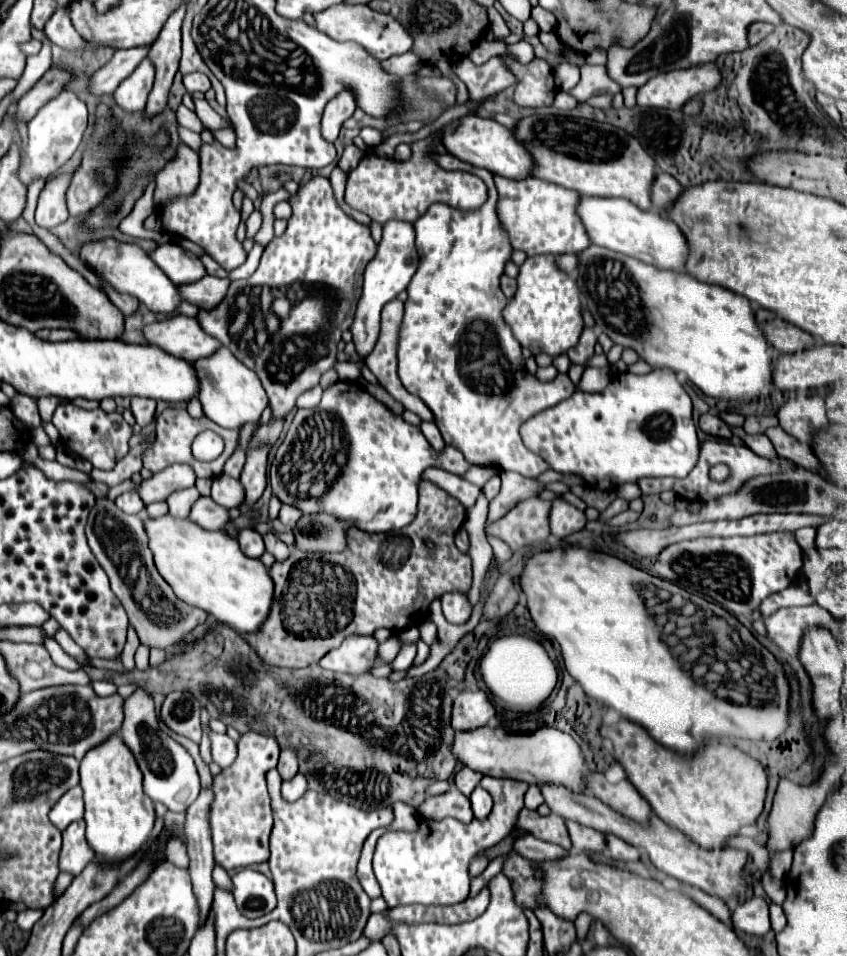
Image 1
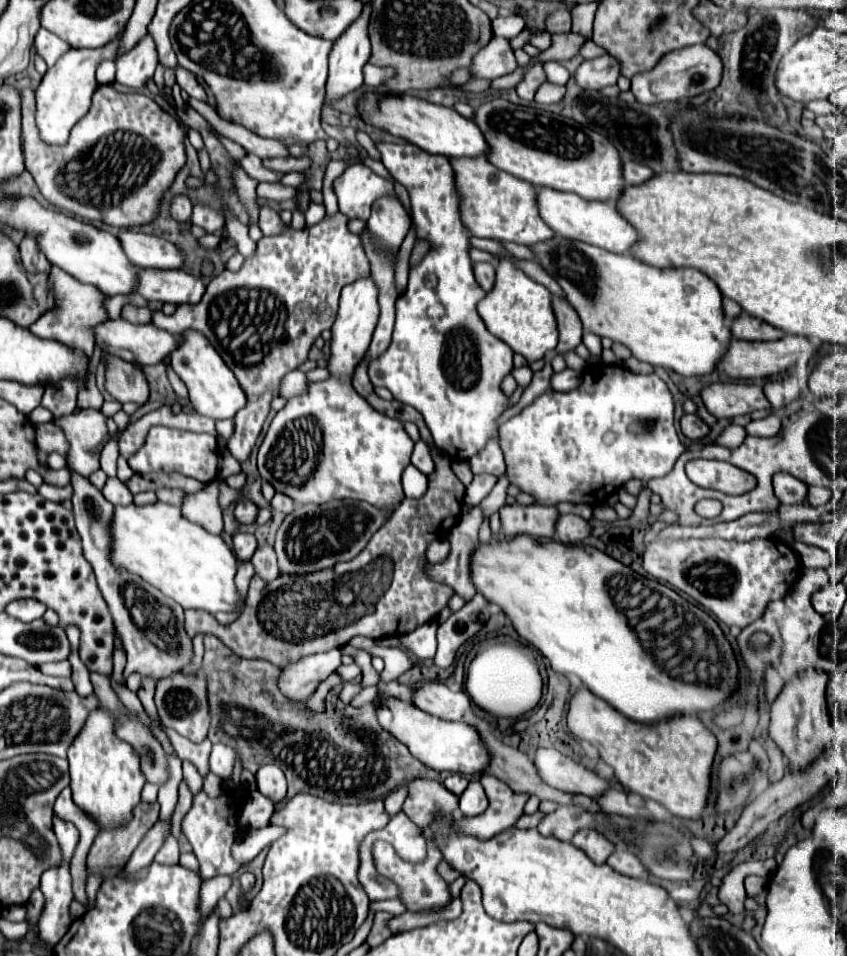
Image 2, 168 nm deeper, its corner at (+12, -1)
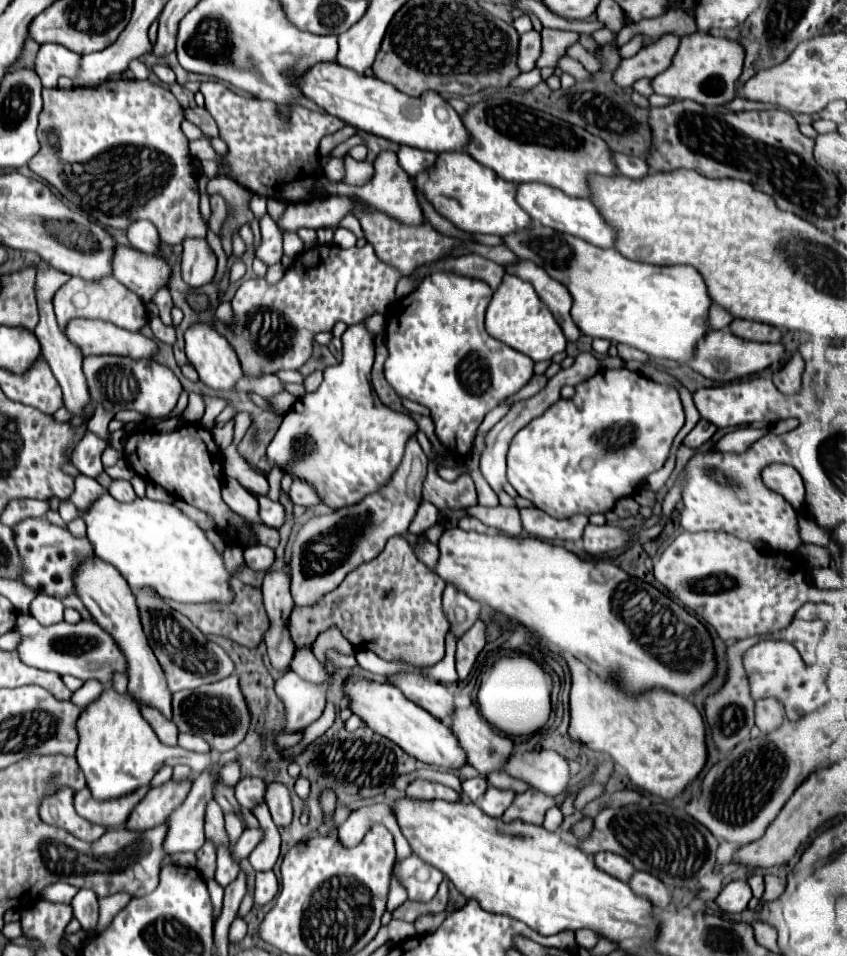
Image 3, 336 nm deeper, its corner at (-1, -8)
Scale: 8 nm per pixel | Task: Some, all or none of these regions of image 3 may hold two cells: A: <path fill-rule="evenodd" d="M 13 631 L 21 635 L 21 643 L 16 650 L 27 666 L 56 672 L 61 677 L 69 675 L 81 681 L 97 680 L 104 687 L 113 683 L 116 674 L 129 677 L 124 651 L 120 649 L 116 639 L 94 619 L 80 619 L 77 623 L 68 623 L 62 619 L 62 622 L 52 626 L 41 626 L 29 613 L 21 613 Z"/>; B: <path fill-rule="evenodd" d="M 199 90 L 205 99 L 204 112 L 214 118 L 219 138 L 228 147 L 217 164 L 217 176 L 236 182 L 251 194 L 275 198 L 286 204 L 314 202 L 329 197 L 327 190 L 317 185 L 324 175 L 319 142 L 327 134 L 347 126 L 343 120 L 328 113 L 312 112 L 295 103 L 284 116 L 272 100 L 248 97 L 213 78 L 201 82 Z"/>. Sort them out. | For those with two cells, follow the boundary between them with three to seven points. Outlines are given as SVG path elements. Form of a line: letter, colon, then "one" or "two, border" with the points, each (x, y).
A: one
B: one

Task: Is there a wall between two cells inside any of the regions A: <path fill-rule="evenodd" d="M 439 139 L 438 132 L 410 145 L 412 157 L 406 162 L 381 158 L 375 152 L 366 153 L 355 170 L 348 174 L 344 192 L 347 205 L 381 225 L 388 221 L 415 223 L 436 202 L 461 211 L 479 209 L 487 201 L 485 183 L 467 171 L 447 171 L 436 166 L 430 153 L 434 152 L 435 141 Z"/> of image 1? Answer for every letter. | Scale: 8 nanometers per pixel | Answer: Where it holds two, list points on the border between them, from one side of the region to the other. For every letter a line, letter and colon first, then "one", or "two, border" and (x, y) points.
A: one

